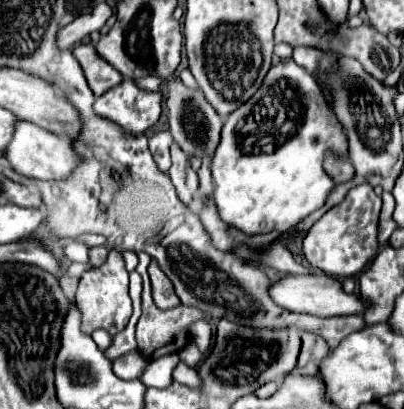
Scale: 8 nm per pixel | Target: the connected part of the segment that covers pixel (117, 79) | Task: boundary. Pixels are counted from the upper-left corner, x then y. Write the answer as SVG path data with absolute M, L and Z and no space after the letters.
M81 43L81 45L73 47L73 55L81 63L87 83L97 97L123 81L121 73L117 73L117 69L113 69L113 65L109 65L101 57L97 57L95 47L91 43Z

